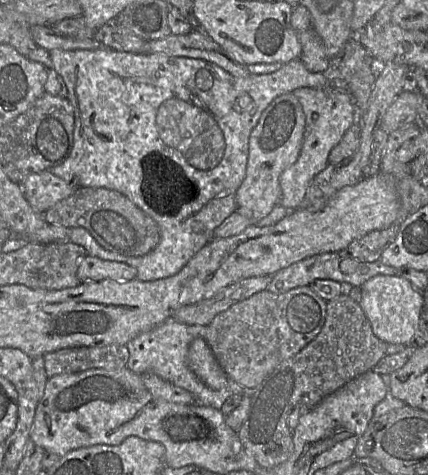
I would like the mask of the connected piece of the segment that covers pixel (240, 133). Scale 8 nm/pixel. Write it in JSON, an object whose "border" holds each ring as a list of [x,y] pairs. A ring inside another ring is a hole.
{"border":[[[101,47],[95,50],[54,49],[49,51],[49,54],[52,60],[52,69],[63,78],[67,86],[67,98],[74,108],[75,117],[71,151],[63,163],[52,167],[50,171],[76,188],[102,187],[122,193],[156,221],[161,234],[159,244],[151,252],[141,257],[128,257],[103,248],[89,231],[82,227],[68,228],[69,240],[84,247],[88,256],[122,262],[134,267],[137,271],[136,279],[143,282],[164,279],[177,274],[200,249],[210,240],[215,239],[213,233],[216,227],[237,210],[236,192],[246,175],[250,134],[267,106],[278,96],[292,92],[296,88],[325,88],[329,83],[323,72],[309,71],[299,58],[284,63],[277,71],[269,74],[249,73],[245,77],[235,77],[211,62],[195,58],[170,56],[164,53],[131,53]]]}

